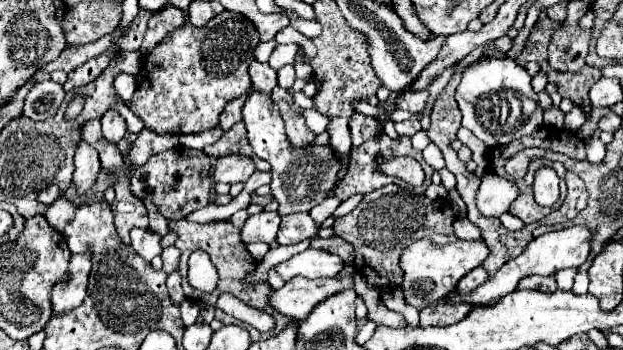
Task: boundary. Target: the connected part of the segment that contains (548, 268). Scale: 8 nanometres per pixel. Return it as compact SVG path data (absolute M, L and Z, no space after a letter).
M581 225L545 233L545 235L537 237L537 239L533 239L519 257L507 261L495 275L491 275L485 283L481 283L477 289L473 289L473 293L459 295L459 293L453 291L449 297L445 297L443 303L449 303L449 305L459 305L459 303L485 305L485 303L497 301L499 297L505 297L505 293L513 293L523 277L529 277L529 275L543 275L543 277L547 277L547 275L553 275L553 273L557 273L559 269L565 269L565 267L579 267L581 263L585 263L589 251L591 251L589 239L591 239L589 229L581 227Z

